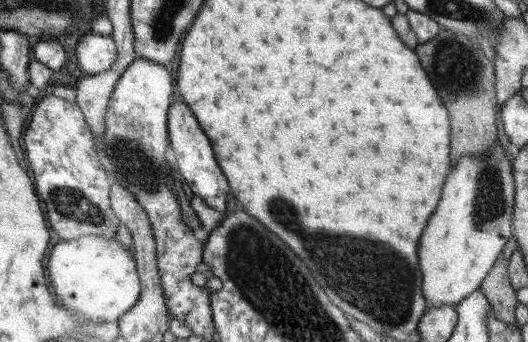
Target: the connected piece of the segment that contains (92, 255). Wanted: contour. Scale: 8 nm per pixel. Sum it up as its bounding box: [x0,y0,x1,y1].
[48,235,142,322]

